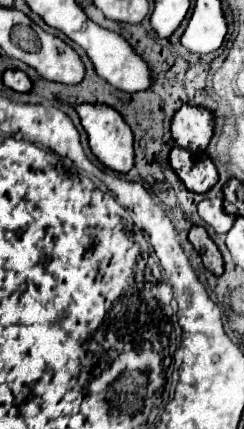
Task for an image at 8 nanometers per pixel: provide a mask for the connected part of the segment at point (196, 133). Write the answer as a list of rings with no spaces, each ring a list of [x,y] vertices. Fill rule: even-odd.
[[[184,104],[172,120],[172,138],[178,146],[192,152],[206,150],[214,134],[214,114],[202,106]],[[210,118],[210,126],[206,122]]]

